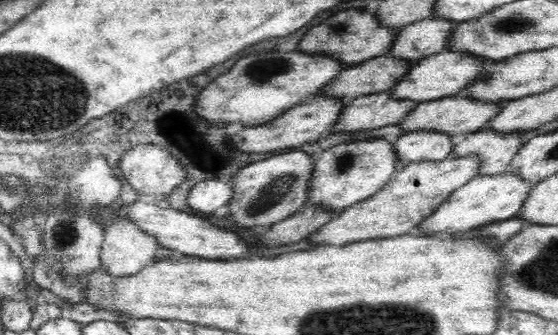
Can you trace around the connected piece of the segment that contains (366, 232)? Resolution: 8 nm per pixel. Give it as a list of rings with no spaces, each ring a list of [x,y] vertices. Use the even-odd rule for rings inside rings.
[[[477,156],[448,158],[440,162],[408,162],[398,168],[392,178],[374,196],[346,207],[324,226],[308,236],[312,248],[321,245],[345,246],[354,242],[392,238],[414,233],[416,227],[428,218],[457,188],[477,176],[481,160]]]

